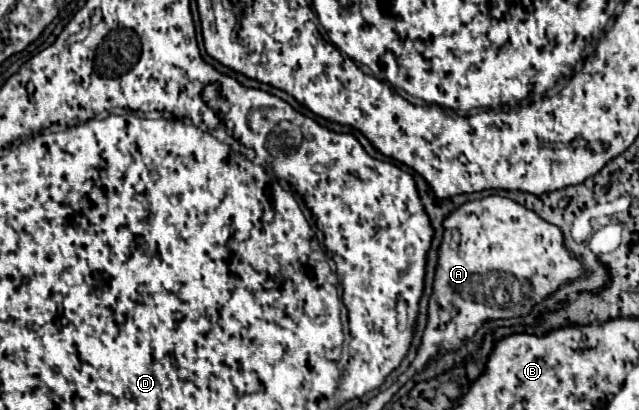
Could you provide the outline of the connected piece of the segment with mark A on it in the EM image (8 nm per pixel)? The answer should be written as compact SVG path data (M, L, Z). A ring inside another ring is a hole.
M494 194L462 204L444 220L444 228L434 294L430 298L430 320L418 358L410 366L416 372L436 358L442 346L446 352L454 352L490 320L528 316L538 302L558 288L588 274L584 260L564 246L564 234L558 226L504 196Z

